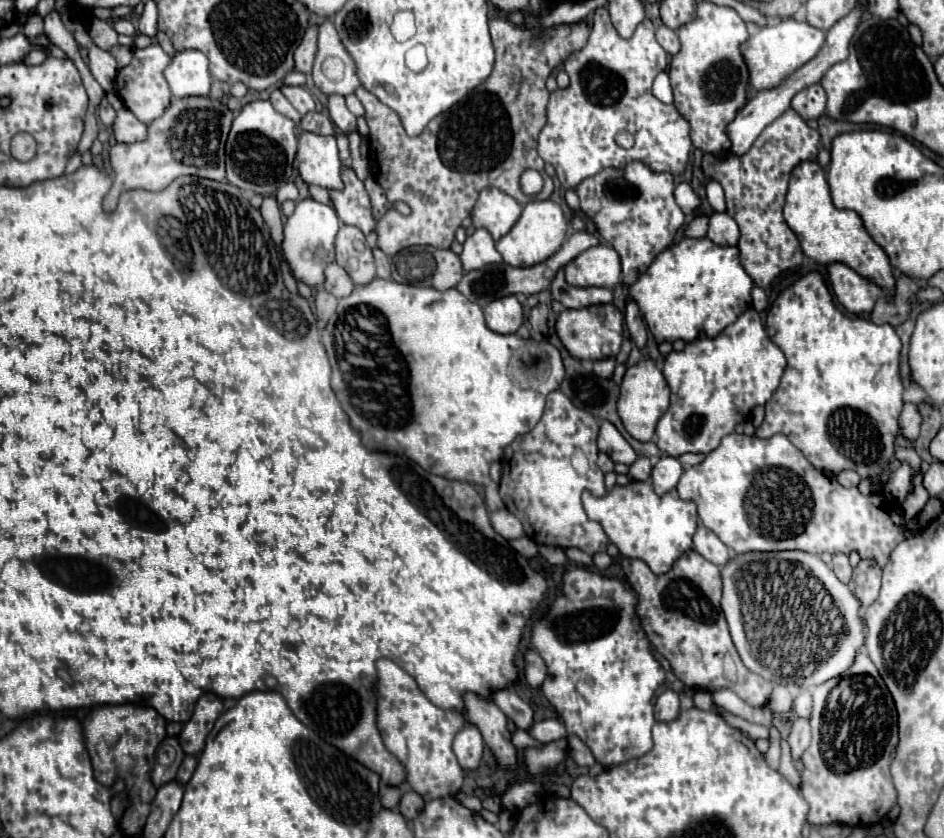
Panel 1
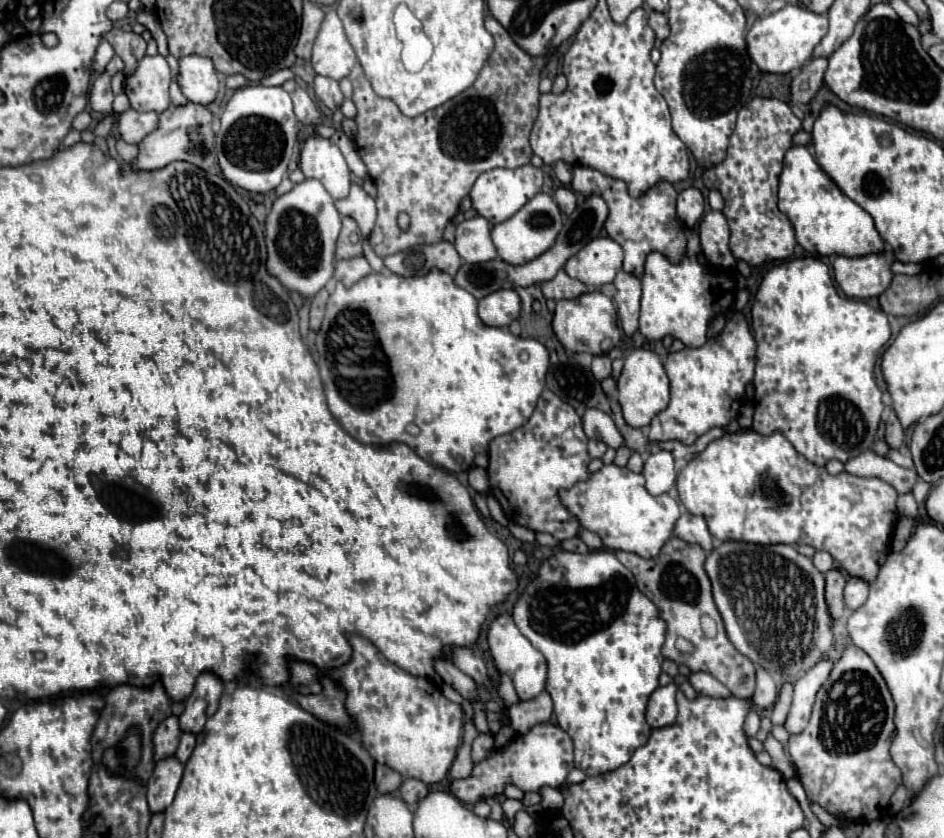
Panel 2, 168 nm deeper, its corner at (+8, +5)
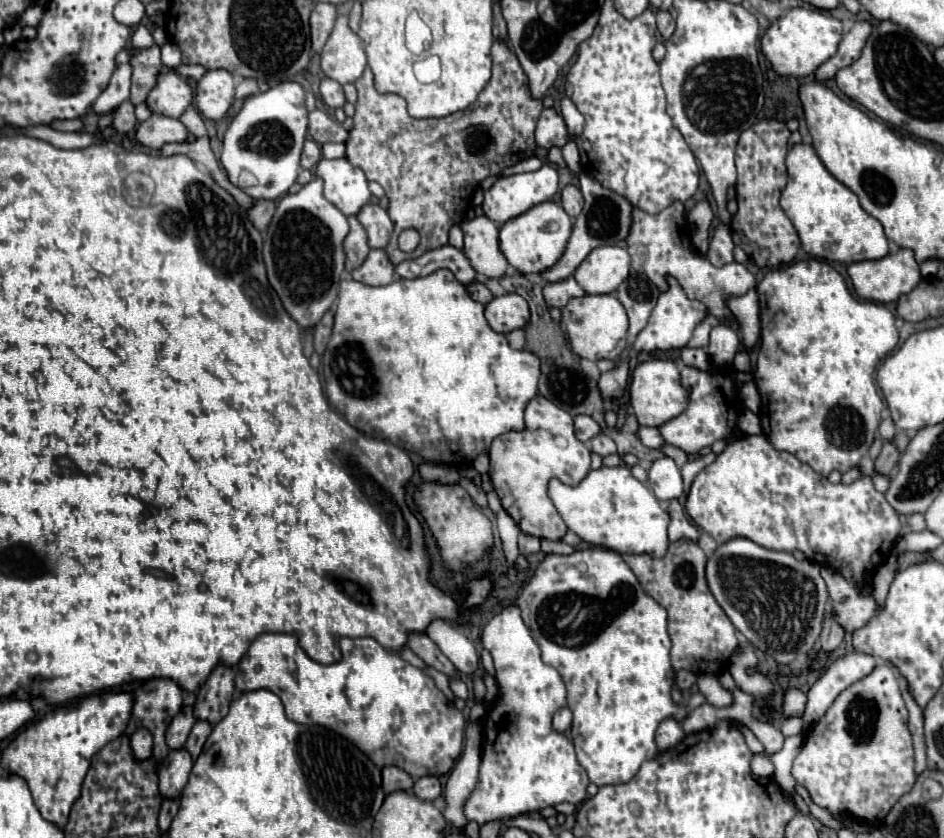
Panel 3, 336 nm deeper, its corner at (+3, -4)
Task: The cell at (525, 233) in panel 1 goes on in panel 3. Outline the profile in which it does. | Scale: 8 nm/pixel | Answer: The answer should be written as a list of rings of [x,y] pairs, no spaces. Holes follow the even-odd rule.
[[[541,202],[527,210],[525,214],[505,222],[499,230],[499,246],[507,262],[521,274],[543,272],[551,268],[563,254],[567,240],[571,236],[571,218],[565,214],[563,206],[557,202]]]

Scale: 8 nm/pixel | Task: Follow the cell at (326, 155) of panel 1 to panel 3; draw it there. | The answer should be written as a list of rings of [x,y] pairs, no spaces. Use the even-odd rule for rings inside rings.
[[[321,158],[315,176],[325,182],[325,198],[345,216],[355,216],[361,206],[371,200],[363,170],[351,166],[347,158]]]

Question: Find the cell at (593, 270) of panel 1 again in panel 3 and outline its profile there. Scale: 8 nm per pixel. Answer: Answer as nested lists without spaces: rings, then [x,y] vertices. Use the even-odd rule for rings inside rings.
[[[621,246],[595,248],[575,270],[575,280],[587,294],[611,294],[629,276],[631,258]]]

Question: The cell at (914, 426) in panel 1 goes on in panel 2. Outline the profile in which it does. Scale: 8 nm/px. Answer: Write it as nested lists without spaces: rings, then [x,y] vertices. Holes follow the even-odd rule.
[[[892,409],[886,413],[886,437],[884,437],[884,441],[888,443],[890,449],[900,449],[900,445],[904,443],[904,429],[902,429],[902,425]]]

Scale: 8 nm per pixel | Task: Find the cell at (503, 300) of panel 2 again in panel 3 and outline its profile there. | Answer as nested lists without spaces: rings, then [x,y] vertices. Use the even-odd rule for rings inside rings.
[[[505,294],[493,298],[485,306],[485,318],[493,330],[499,334],[509,334],[517,328],[525,328],[529,322],[529,306],[519,294]]]

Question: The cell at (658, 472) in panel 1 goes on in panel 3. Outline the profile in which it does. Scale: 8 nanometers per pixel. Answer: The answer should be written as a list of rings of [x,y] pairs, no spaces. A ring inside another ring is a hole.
[[[663,456],[653,462],[649,470],[649,486],[659,500],[675,500],[683,494],[681,472],[669,456]]]

